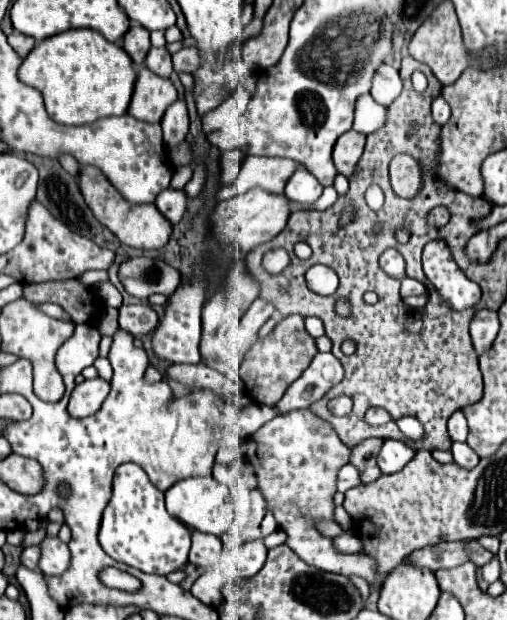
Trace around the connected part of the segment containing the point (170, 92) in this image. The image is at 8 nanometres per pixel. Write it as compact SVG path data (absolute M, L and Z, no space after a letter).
M145 65L139 67L133 97L129 105L129 115L147 121L147 123L159 123L165 109L177 99L177 91L173 83L165 77L157 77Z

